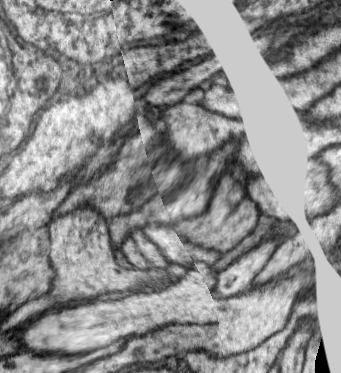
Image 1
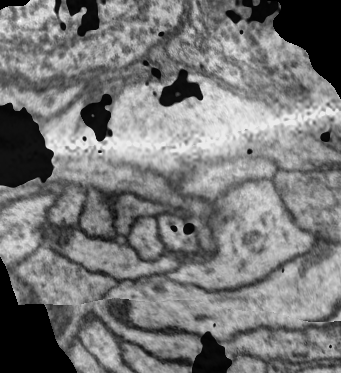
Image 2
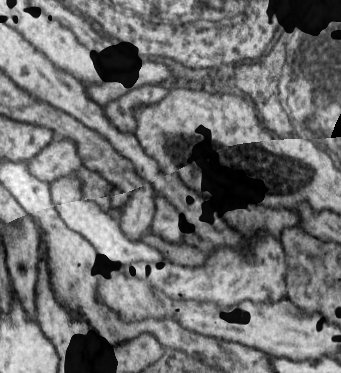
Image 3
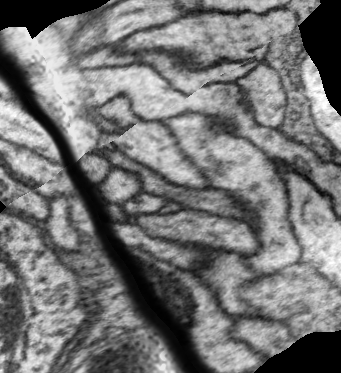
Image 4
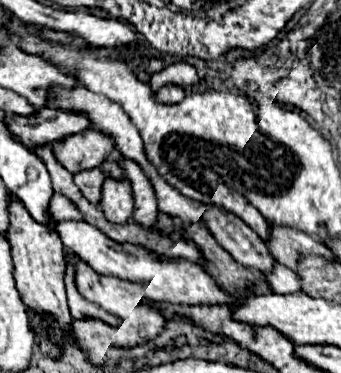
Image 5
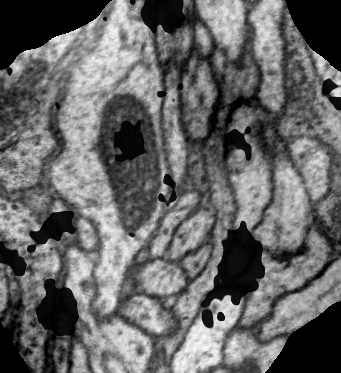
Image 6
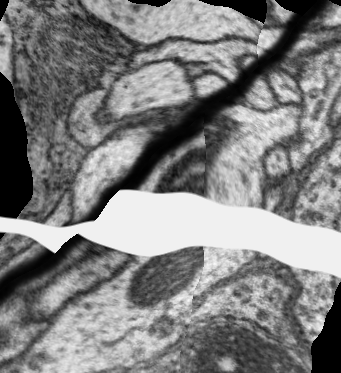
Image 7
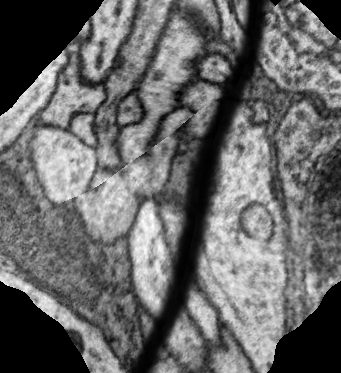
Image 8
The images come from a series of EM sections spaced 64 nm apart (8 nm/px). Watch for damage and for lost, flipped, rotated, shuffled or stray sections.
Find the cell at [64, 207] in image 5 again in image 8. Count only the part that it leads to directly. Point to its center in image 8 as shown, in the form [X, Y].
[83, 124]

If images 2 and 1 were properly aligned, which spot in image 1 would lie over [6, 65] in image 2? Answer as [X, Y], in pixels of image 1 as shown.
[267, 10]

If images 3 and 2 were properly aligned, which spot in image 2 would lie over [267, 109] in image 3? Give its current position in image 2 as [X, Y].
[212, 69]

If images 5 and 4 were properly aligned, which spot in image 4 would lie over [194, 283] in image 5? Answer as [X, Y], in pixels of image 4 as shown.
[247, 173]

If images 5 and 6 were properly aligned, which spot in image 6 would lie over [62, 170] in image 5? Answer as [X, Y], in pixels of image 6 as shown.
[199, 281]

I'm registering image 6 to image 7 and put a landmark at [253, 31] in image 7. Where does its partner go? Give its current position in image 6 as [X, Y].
[253, 345]

